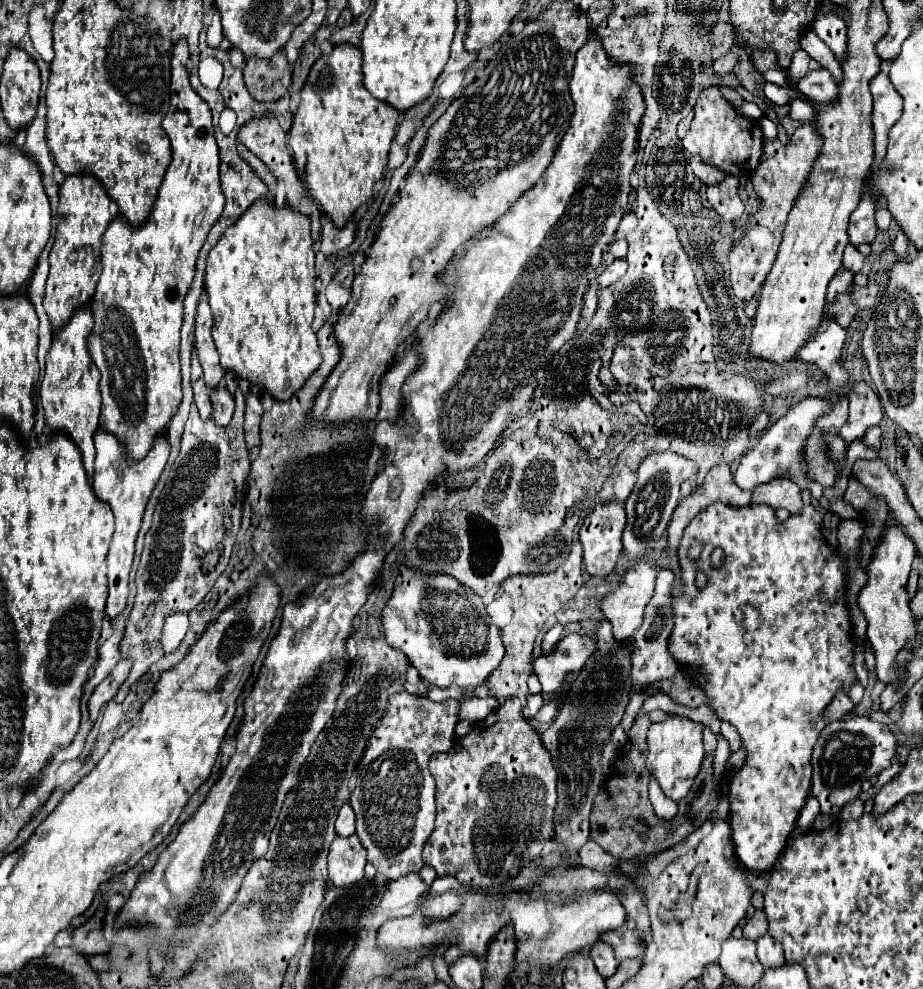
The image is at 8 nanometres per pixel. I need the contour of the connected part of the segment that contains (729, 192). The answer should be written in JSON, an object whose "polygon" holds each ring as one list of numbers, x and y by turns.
{"polygon":[[727,176,721,184,707,188,707,200,717,210,717,214,727,222,735,222,743,216,743,202,737,196,737,186,739,180]]}

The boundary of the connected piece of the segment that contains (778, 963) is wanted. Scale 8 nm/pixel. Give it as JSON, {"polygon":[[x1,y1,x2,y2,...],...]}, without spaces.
{"polygon":[[769,934,759,938,759,942,757,942,757,958,765,968,781,968,781,966,785,966,783,948,781,948,781,944,773,942]]}

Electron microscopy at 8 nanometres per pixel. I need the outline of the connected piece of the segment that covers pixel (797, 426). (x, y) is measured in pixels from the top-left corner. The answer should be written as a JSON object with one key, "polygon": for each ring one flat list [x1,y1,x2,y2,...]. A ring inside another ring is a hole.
{"polygon":[[805,398,799,404,791,406,789,412,783,418,779,418,775,424,771,424,771,428,767,428,753,444,753,448,741,458,735,472,735,484,743,490,753,490,763,482,777,478,777,472,782,472,784,477,796,483,801,491,804,487,808,487,812,498,818,501,823,495,823,488,819,483,807,478,808,464,803,456,803,448,805,440,815,432,815,420,827,416,831,412,831,406,833,402,827,398]]}

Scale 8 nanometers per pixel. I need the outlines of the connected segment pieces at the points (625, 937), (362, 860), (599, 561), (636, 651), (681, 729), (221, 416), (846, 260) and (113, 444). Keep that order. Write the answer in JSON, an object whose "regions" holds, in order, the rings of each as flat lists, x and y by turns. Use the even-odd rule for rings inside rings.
{"regions":[[[633,886,633,888,621,888,619,894,621,904,627,910,625,928,621,926,613,932,605,932,601,940,613,948,615,960,623,962,627,958,641,958,645,954,645,946,651,942,651,926,645,900,641,896,643,892]],[[337,836,329,848,329,880,333,886,343,888,349,884,357,884,363,878,363,868,367,864,365,848,359,838]],[[609,502,595,506,595,510,585,518,581,530,579,530,579,540,583,546,583,564,591,576,607,576,619,554,621,554,621,532,625,528,625,508,621,502]],[[669,568,659,570,655,592,651,596,651,602,645,608,645,618,641,628,633,636,633,670,631,680,635,686,649,686,657,680,665,680,667,676,675,676,679,672,677,662,673,660,673,654,669,652,669,636,673,632,673,608,671,608,671,590,673,590,673,572]],[[673,716,673,718,667,718,665,722,655,722,647,734,649,772,655,776,655,780,663,788,665,796,669,796,673,800,685,798,693,786,695,776,699,774,699,766,701,766,701,760,705,756,701,730,703,730,701,724,697,724,689,718]],[[217,386,211,390,211,402,213,402,213,420,219,426,227,426,233,416,233,408,235,408,231,392,227,388]],[[849,244,847,248,845,248,845,254,843,254,843,268,847,268,847,270,851,270,853,274,857,274,859,270,861,270,861,266,863,266,863,254,853,246,853,244]],[[99,428,95,432,95,448,97,448,97,456,95,456,93,490,97,498,109,502,115,514,115,532,113,532,109,554,107,554,107,578,109,578,107,616,113,618,125,608,125,602,127,602,127,594,129,594,127,582,129,582,129,570,131,570,131,562,135,554,135,538,141,528,145,504,151,496,155,482,159,480,165,468,165,462,169,456,169,442,163,434,157,436,157,440,153,442,153,448,149,450,149,456,145,456,145,460,139,460,137,464,129,464,129,460,125,460,125,448,117,444,117,436,113,436,111,432,101,432]]]}

